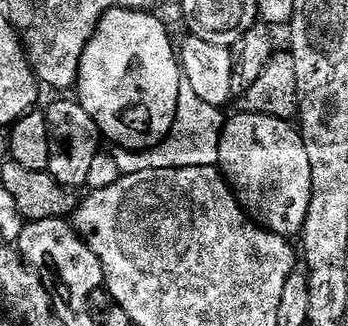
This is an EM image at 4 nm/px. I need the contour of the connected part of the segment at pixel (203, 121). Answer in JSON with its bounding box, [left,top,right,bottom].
[112,79,223,175]

